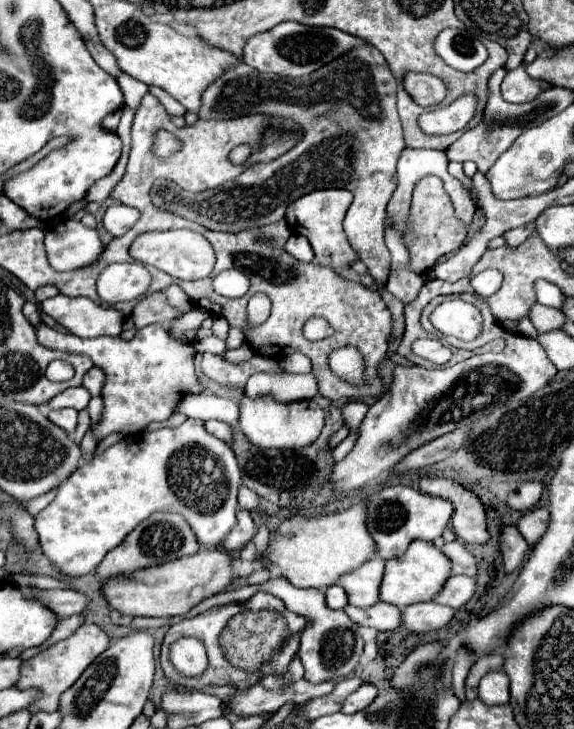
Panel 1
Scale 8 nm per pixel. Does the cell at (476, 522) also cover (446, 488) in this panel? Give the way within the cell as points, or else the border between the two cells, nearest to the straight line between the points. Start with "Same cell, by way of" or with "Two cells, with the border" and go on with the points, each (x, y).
Same cell, by way of (462, 508)

